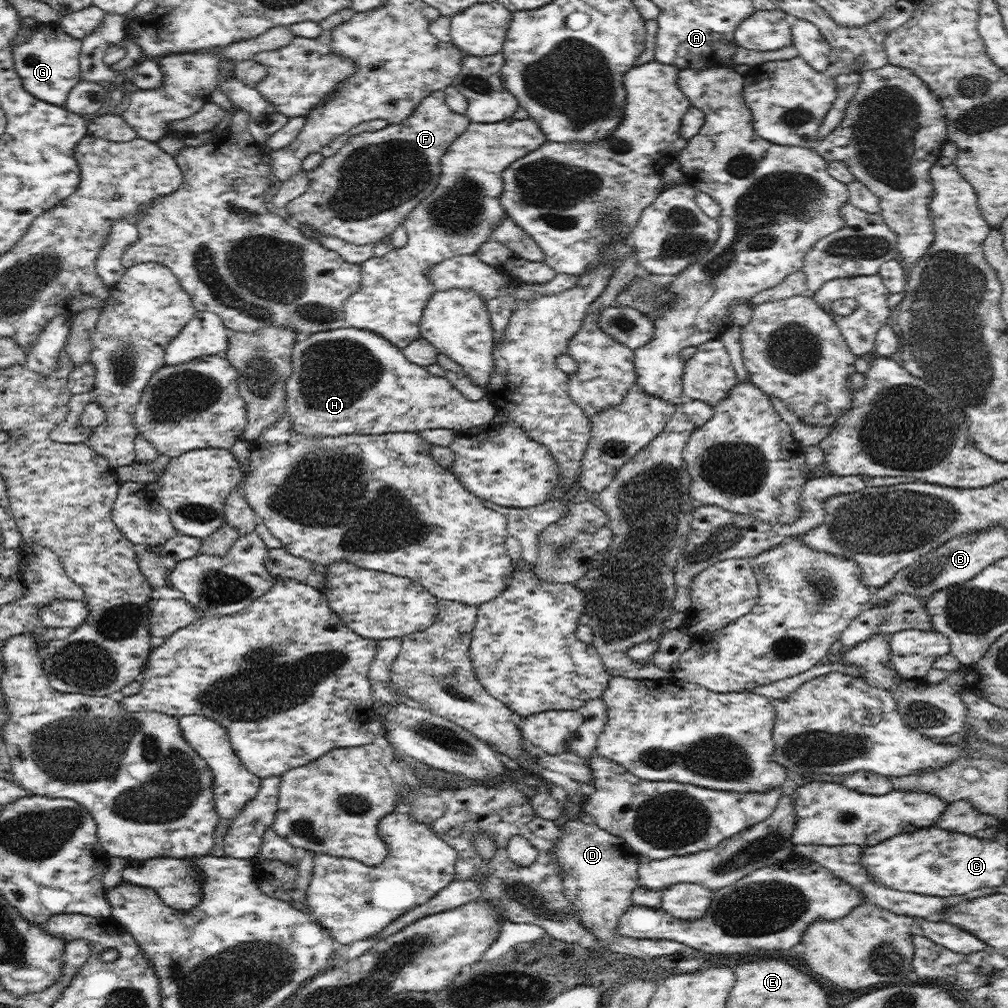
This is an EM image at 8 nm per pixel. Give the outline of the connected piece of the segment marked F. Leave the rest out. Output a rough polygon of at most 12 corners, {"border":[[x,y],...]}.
{"border":[[445,90],[354,135],[286,218],[367,245],[434,192],[471,123]]}

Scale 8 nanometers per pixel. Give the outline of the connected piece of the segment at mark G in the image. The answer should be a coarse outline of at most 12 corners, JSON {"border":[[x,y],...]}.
{"border":[[39,23],[13,48],[23,87],[65,106],[82,41]]}

